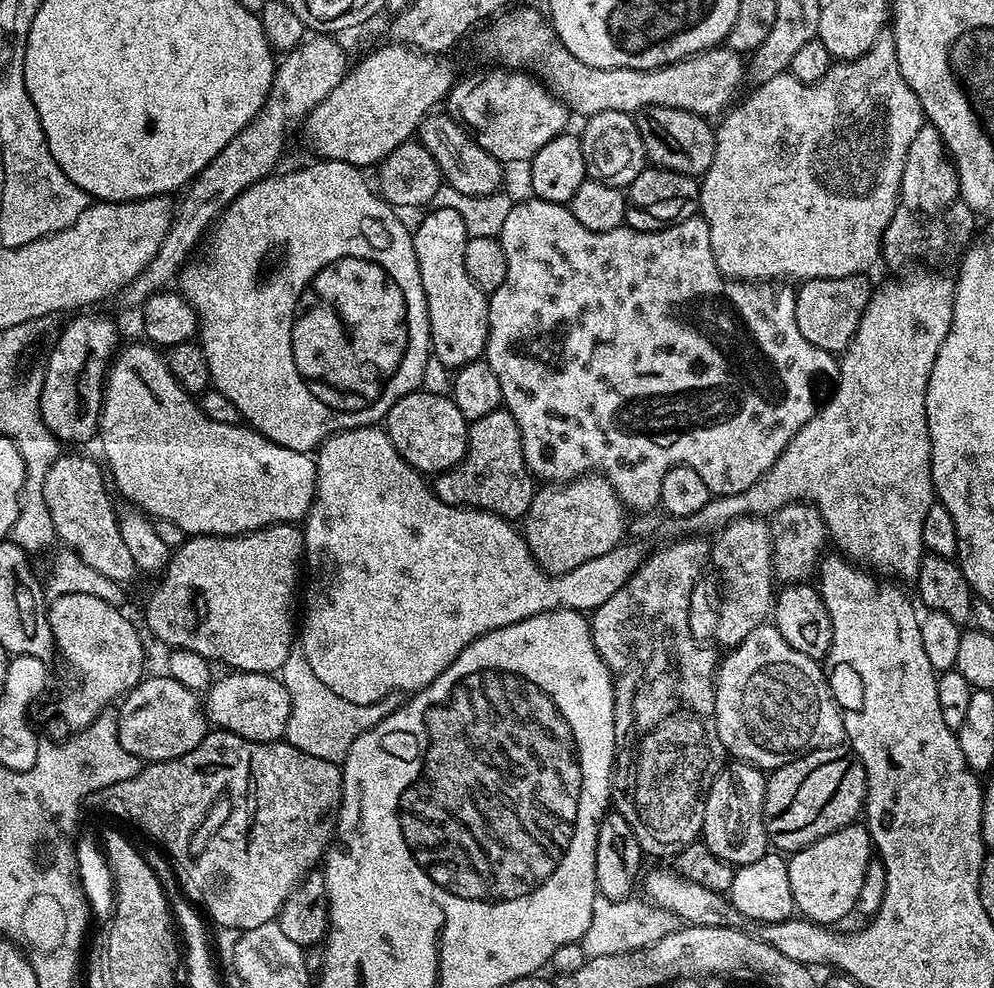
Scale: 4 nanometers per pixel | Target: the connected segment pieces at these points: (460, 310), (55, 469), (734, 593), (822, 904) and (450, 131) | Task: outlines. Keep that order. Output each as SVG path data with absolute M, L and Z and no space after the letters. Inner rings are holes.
M432 208L420 220L420 225L412 232L414 254L418 258L418 270L422 278L422 290L428 303L428 329L432 335L431 355L444 368L455 370L470 362L481 359L488 346L488 301L489 297L474 282L470 282L470 274L466 274L466 242L468 231L466 222L462 222L462 214L449 208Z
M62 454L46 472L43 497L46 498L46 506L50 510L51 522L59 541L63 541L65 547L76 552L102 576L126 584L134 574L137 575L138 569L122 539L118 514L106 490L108 484L105 473L101 465L97 464L86 456Z
M740 516L737 520L731 520L725 528L719 529L714 539L710 544L710 564L720 571L720 580L724 583L724 593L720 596L720 609L716 612L715 643L725 644L725 649L731 650L772 615L774 607L772 529L767 519L758 516Z
M860 822L850 823L834 834L826 834L818 842L791 853L787 861L790 894L796 903L795 911L813 924L839 925L836 923L843 916L855 913L866 868L873 860L872 835Z
M429 114L418 125L418 143L430 150L430 158L438 162L443 183L447 187L471 196L489 196L501 191L505 165L482 150L464 131L464 127L454 122L446 114Z

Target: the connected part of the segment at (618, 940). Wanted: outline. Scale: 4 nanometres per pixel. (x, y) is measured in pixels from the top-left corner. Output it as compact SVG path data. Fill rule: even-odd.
M597 895L594 914L590 914L590 926L586 926L586 934L579 941L585 957L601 958L602 955L620 955L648 948L678 928L678 919L674 913L657 908L647 899L636 899L611 900Z

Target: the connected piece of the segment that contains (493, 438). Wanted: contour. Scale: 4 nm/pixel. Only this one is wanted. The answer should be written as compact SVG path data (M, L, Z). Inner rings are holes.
M502 406L486 414L486 418L471 421L466 454L454 467L439 473L435 480L436 497L450 506L481 508L513 522L526 515L534 495L534 477L526 464L518 422L514 422L507 408Z

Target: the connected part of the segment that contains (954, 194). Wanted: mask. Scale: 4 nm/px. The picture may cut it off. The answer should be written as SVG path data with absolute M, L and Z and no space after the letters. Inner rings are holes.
M925 122L920 127L918 134L914 134L914 142L910 142L910 150L906 150L906 162L902 170L902 182L900 183L900 198L894 206L894 214L884 231L884 237L880 243L880 255L883 263L888 263L892 268L903 269L912 266L915 260L925 260L925 265L936 266L943 256L952 256L963 253L974 239L977 231L978 217L960 200L960 179L956 177L956 169L950 163L946 155L944 140L938 134L938 130Z

